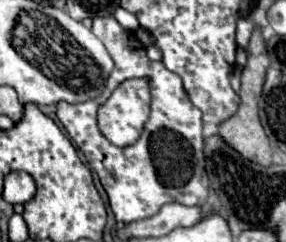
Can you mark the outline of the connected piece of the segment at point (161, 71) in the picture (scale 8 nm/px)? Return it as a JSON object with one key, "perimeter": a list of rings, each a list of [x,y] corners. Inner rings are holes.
{"perimeter":[[[94,17],[92,33],[104,43],[114,59],[114,71],[106,83],[106,89],[96,99],[84,103],[58,103],[58,119],[68,131],[70,139],[88,159],[90,167],[98,173],[102,187],[108,193],[112,213],[116,221],[134,223],[148,219],[160,211],[160,203],[206,203],[208,197],[208,175],[204,171],[204,137],[202,137],[202,115],[182,89],[180,77],[170,73],[162,63],[150,61],[142,43],[120,27],[114,17]],[[132,77],[148,77],[152,93],[150,119],[144,125],[142,137],[124,149],[112,145],[96,125],[96,111],[118,87],[118,83]]]}

